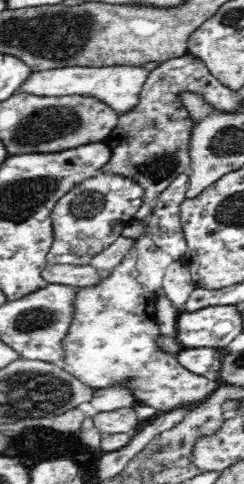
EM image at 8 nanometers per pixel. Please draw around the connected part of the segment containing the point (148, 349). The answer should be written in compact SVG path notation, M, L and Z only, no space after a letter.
M143 235L134 240L133 247L129 247L121 263L111 269L110 276L102 278L94 287L76 288L77 296L73 300L73 321L69 325L69 333L61 341L65 348L62 359L63 369L92 388L106 388L117 384L131 388L137 403L155 407L159 413L167 413L183 405L194 408L199 403L205 402L205 399L208 399L209 395L217 389L217 381L190 372L178 362L175 355L163 351L156 344L156 337L161 334L156 320L157 295L137 281L139 272L135 270L136 244L142 238Z

